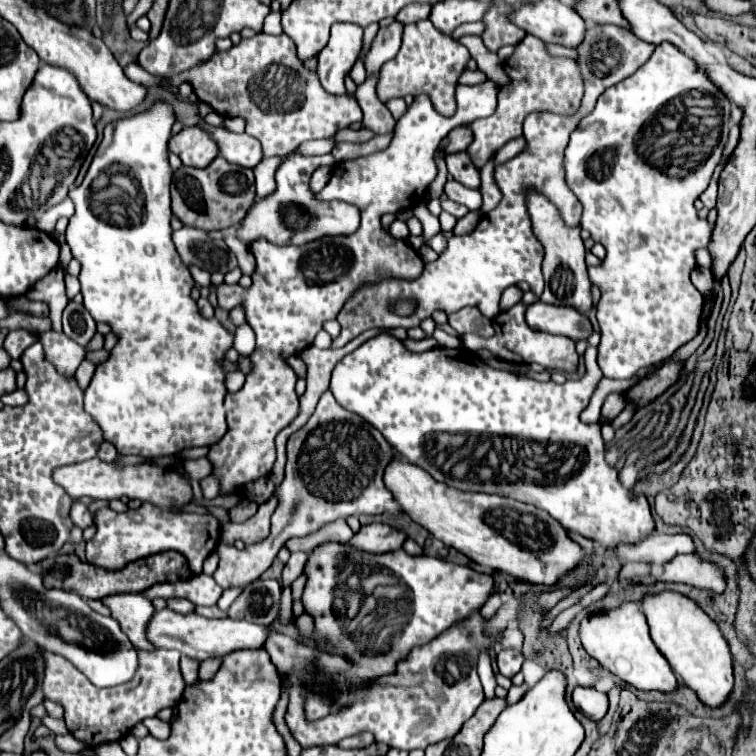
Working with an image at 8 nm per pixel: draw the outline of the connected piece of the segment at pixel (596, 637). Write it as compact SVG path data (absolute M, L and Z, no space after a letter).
M624 601L618 607L604 609L600 613L594 613L580 621L578 629L582 647L590 657L594 657L602 667L606 667L610 673L620 677L632 687L638 687L642 691L658 689L658 691L672 691L676 689L676 675L672 673L668 661L664 655L656 649L654 641L648 633L648 623L644 613L640 611L640 605L634 601Z

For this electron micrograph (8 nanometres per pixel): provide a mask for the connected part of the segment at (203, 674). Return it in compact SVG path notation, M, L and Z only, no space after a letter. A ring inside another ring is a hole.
M210 658L203 661L198 670L198 678L205 681L210 680L220 668L221 663L221 658Z

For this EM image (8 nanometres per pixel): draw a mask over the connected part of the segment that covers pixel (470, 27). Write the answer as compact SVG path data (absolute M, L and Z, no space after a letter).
M484 21L464 23L464 25L460 25L460 27L452 33L452 37L458 39L458 37L462 37L462 35L482 35L482 31L484 31Z

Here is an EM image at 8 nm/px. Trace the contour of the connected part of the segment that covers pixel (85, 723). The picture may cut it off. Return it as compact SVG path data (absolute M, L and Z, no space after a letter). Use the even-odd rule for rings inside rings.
M138 649L138 669L134 675L138 677L138 685L130 687L128 681L106 689L98 689L96 685L92 685L88 677L84 677L84 673L80 673L68 659L48 651L44 651L42 657L46 663L42 683L44 699L50 699L64 707L64 721L68 731L86 747L98 747L104 743L120 741L142 719L154 717L164 707L174 707L180 701L182 691L186 687L178 665L180 653L176 651Z

